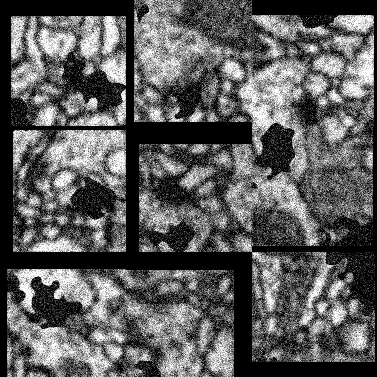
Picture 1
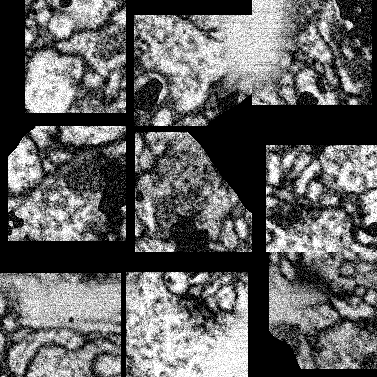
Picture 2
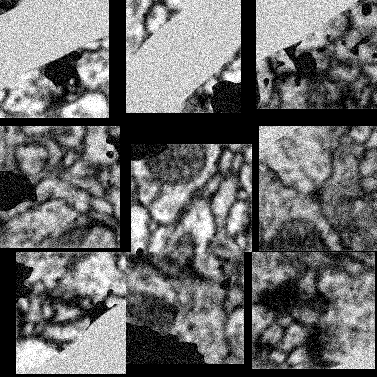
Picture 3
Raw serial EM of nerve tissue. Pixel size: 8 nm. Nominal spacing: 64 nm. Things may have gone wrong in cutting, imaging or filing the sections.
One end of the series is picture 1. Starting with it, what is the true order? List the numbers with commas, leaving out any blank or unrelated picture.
1, 2, 3

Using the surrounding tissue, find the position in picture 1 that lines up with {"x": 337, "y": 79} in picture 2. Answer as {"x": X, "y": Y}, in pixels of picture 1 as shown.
{"x": 259, "y": 320}

